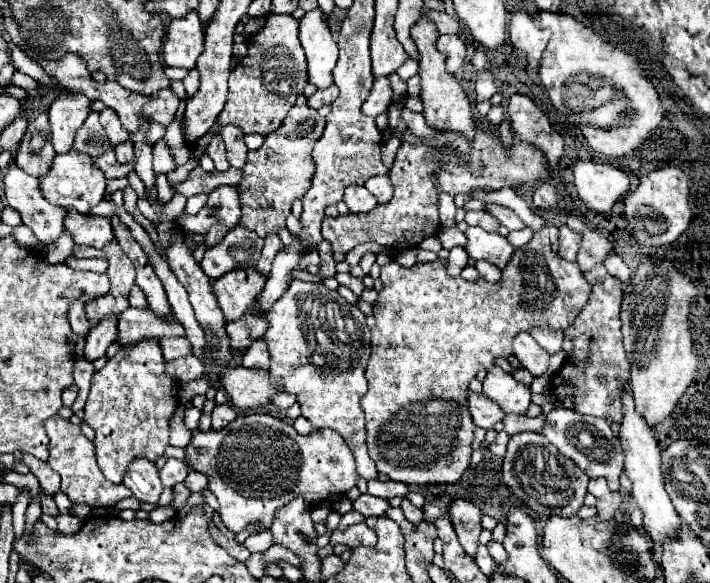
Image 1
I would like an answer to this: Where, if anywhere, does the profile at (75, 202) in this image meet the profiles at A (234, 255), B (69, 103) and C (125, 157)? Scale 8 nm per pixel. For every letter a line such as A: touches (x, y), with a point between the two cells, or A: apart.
A: apart
B: touches (64, 152)
C: apart

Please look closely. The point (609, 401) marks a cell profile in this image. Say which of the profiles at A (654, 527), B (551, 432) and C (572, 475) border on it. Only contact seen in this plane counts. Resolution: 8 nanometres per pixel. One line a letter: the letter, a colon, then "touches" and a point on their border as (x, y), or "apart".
A: touches (621, 401)
B: touches (584, 413)
C: apart

